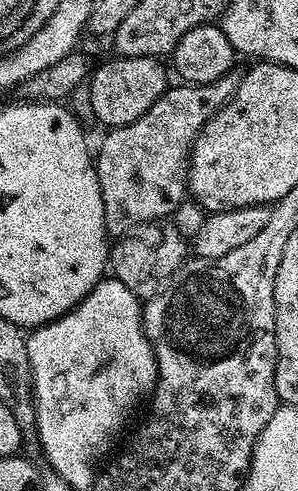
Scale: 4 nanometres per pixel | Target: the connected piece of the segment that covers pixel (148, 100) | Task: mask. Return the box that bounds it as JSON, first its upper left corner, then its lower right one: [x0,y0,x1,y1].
[88,56,170,128]

